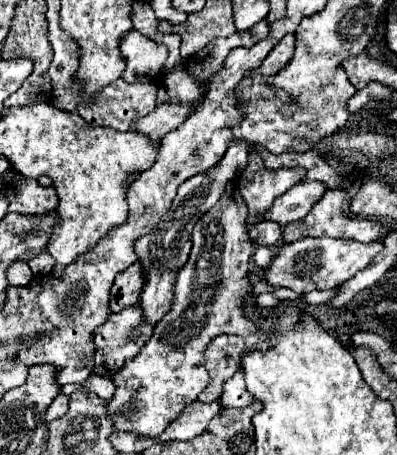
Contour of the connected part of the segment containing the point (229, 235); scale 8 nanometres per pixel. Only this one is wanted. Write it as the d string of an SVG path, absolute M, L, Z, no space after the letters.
M235 184L225 186L225 196L201 216L191 234L191 256L181 268L175 282L175 302L153 336L133 360L127 360L113 376L117 386L105 408L117 432L137 432L139 436L157 438L209 384L209 374L203 366L203 350L207 342L219 334L249 336L255 324L243 314L243 298L251 284L245 278L249 272L249 256L253 242L245 228L247 206Z

